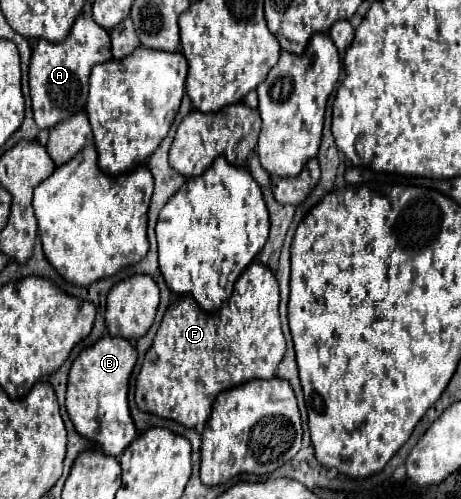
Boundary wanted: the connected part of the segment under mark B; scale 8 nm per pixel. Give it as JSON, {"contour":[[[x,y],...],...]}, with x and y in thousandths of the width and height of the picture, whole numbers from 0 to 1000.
{"contour":[[[226,673],[204,693],[169,709],[148,749],[143,822],[165,866],[191,882],[204,882],[226,910],[247,918],[260,918],[299,870],[278,818],[278,762],[295,721],[299,705],[273,677]]]}

